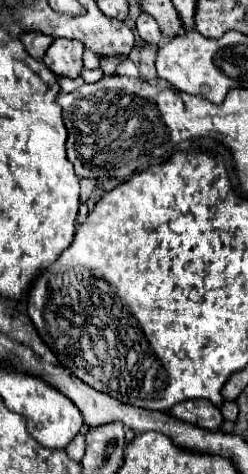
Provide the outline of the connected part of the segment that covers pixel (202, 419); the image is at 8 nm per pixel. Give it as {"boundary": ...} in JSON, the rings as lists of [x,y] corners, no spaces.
{"boundary":[[[208,400],[180,402],[172,410],[168,410],[168,414],[176,416],[192,426],[198,426],[202,430],[218,430],[220,424],[224,422],[220,410],[216,406],[212,406],[212,402],[208,402]]]}

